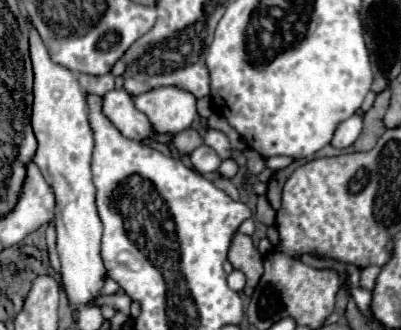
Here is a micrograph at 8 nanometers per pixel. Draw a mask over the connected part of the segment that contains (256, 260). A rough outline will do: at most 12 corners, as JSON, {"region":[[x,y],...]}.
{"region":[[236,232],[228,260],[248,278],[250,296],[262,278],[262,254]]}

